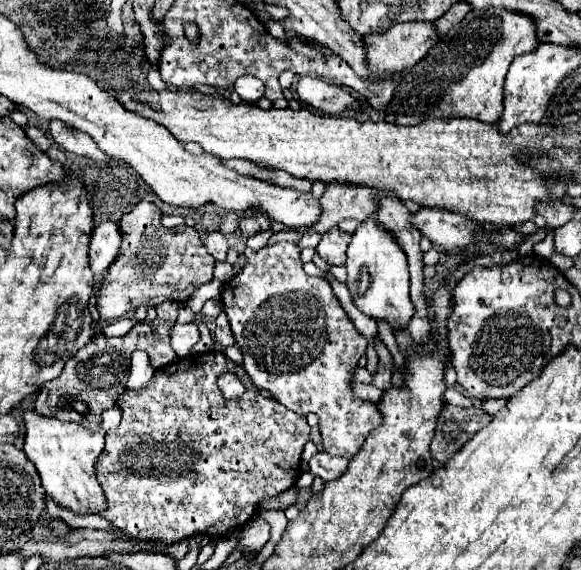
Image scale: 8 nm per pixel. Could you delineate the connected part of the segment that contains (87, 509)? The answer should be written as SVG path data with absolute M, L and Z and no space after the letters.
M114 406L104 410L104 426L100 430L84 430L84 426L76 426L76 422L60 422L56 418L40 418L34 410L24 412L26 422L26 456L36 464L46 494L62 508L74 514L100 514L106 510L104 492L96 480L94 462L104 450L104 436L110 428L120 424L120 408Z

